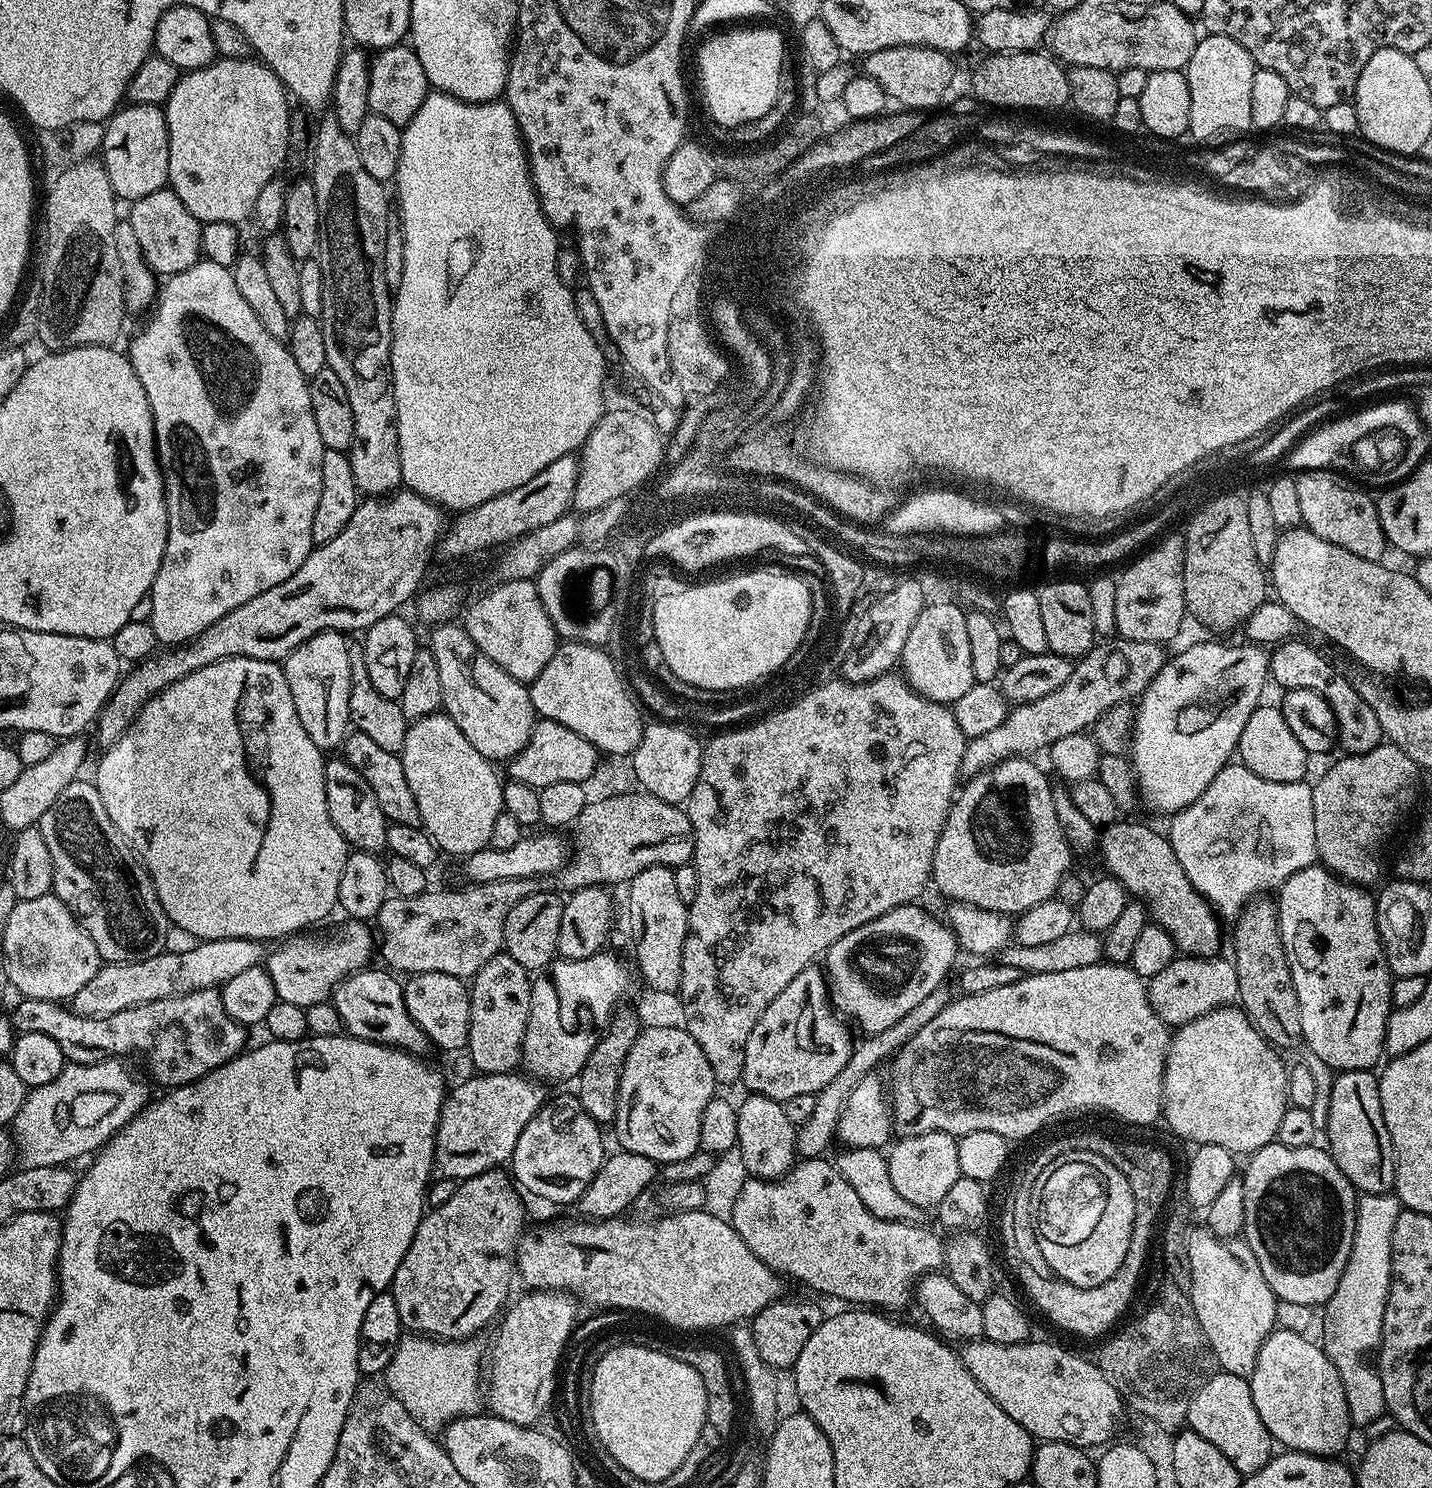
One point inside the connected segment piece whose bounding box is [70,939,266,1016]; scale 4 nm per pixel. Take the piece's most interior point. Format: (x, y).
(169, 975)

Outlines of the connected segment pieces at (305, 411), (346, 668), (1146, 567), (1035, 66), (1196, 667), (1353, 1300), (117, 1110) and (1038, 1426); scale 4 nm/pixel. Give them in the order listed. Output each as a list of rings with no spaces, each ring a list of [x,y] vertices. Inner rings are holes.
[[[201,259],[190,270],[167,277],[159,289],[150,315],[152,317],[149,318],[148,325],[133,338],[132,345],[126,348],[126,355],[150,402],[152,425],[156,431],[156,454],[164,474],[164,501],[168,503],[168,537],[164,557],[152,583],[150,623],[161,645],[179,646],[202,634],[206,626],[214,626],[214,622],[230,614],[230,610],[250,602],[250,598],[258,598],[258,594],[286,582],[290,574],[294,574],[298,566],[306,562],[314,547],[312,527],[314,510],[318,510],[318,497],[322,494],[322,454],[325,447],[311,409],[309,377],[298,370],[287,343],[274,338],[270,330],[266,330],[266,326],[258,322],[254,310],[250,310],[246,298],[242,298],[238,291],[238,282],[234,282],[232,268]]]
[[[326,630],[310,638],[302,646],[298,646],[282,662],[286,682],[290,686],[290,694],[294,698],[294,710],[298,710],[298,722],[302,722],[306,734],[310,734],[310,742],[318,746],[320,751],[328,754],[331,748],[339,749],[350,731],[350,654],[347,639],[341,632]]]
[[[1181,535],[1168,537],[1158,548],[1148,554],[1143,553],[1130,568],[1119,577],[1115,594],[1115,624],[1121,639],[1134,641],[1154,641],[1166,644],[1172,639],[1186,615],[1185,606],[1185,548]]]
[[[1044,50],[1034,52],[998,52],[983,57],[985,60],[972,76],[971,95],[977,101],[997,104],[1000,108],[1060,108],[1069,103],[1068,73],[1065,65]]]
[[[1215,639],[1193,646],[1183,654],[1165,659],[1162,670],[1150,682],[1135,705],[1136,725],[1132,727],[1130,763],[1136,774],[1139,799],[1152,812],[1181,812],[1193,804],[1214,782],[1214,778],[1237,755],[1242,729],[1265,699],[1264,687],[1270,684],[1267,647],[1251,642],[1218,644]]]
[[[1364,1194],[1357,1199],[1356,1226],[1350,1258],[1346,1262],[1346,1270],[1342,1270],[1338,1290],[1334,1290],[1334,1294],[1322,1308],[1322,1347],[1342,1378],[1348,1413],[1353,1425],[1360,1430],[1364,1430],[1368,1424],[1386,1412],[1382,1380],[1370,1363],[1370,1357],[1379,1349],[1380,1339],[1384,1336],[1384,1315],[1392,1281],[1394,1222],[1398,1222],[1401,1211],[1400,1201],[1392,1194]]]
[[[120,1058],[97,1064],[69,1063],[54,1082],[33,1088],[25,1095],[10,1125],[14,1144],[25,1168],[59,1168],[79,1156],[104,1147],[121,1128],[149,1103],[148,1088]],[[16,1131],[16,1132],[15,1132]]]
[[[983,1338],[969,1340],[959,1349],[958,1355],[966,1370],[982,1386],[1018,1426],[1022,1426],[1037,1441],[1053,1440],[1066,1442],[1085,1450],[1099,1449],[1113,1439],[1120,1428],[1120,1419],[1126,1413],[1126,1403],[1115,1386],[1104,1376],[1102,1370],[1091,1359],[1079,1356],[1060,1344],[1051,1344],[1048,1340],[1029,1339],[1023,1344],[999,1344]]]

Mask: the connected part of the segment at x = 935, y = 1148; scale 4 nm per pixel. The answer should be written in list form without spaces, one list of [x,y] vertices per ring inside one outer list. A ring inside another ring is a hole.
[[[927,1132],[917,1136],[906,1136],[899,1141],[901,1144],[886,1159],[890,1178],[898,1189],[898,1194],[906,1198],[906,1202],[914,1202],[914,1206],[928,1210],[930,1206],[939,1206],[942,1198],[950,1194],[950,1186],[960,1180],[958,1170],[957,1137],[945,1132]]]

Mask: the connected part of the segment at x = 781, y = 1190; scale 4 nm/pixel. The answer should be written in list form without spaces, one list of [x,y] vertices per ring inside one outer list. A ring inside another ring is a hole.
[[[804,1158],[792,1165],[792,1168],[781,1176],[779,1180],[757,1180],[748,1178],[742,1186],[741,1192],[734,1202],[733,1216],[730,1221],[732,1229],[742,1238],[742,1242],[746,1242],[746,1246],[750,1246],[752,1253],[758,1258],[762,1258],[762,1262],[766,1262],[766,1266],[770,1266],[772,1271],[781,1277],[789,1276],[792,1280],[801,1280],[808,1288],[813,1288],[816,1292],[821,1292],[824,1296],[833,1296],[836,1300],[849,1300],[852,1306],[871,1306],[876,1310],[890,1310],[886,1308],[904,1308],[914,1300],[916,1285],[920,1283],[923,1276],[930,1272],[938,1272],[944,1268],[944,1246],[945,1241],[939,1240],[930,1229],[924,1228],[923,1223],[909,1224],[907,1220],[879,1220],[874,1214],[870,1214],[870,1210],[866,1210],[866,1206],[862,1206],[862,1198],[858,1198],[858,1194],[854,1191],[854,1186],[850,1186],[846,1182],[846,1178],[841,1174],[839,1167],[835,1163],[832,1164],[828,1158]]]

